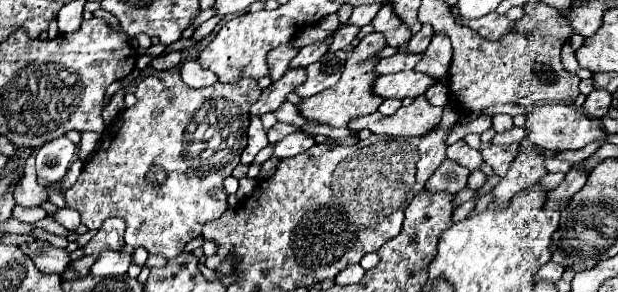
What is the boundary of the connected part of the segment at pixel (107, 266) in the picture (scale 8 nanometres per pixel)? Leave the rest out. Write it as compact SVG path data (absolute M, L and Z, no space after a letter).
M101 251L97 263L91 267L93 275L123 275L131 265L131 255L125 251Z

